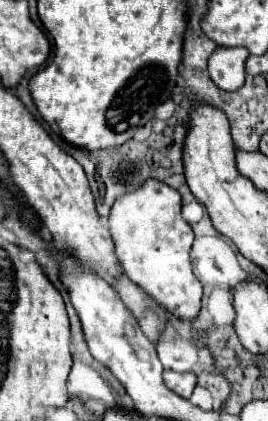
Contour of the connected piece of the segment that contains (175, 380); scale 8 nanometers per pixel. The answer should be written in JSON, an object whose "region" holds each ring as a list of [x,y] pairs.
{"region":[[[165,370],[163,372],[163,380],[165,380],[165,386],[169,390],[173,390],[177,396],[181,398],[189,398],[193,388],[195,388],[195,382],[197,382],[197,376],[191,374],[191,372],[173,372],[173,370]]]}

